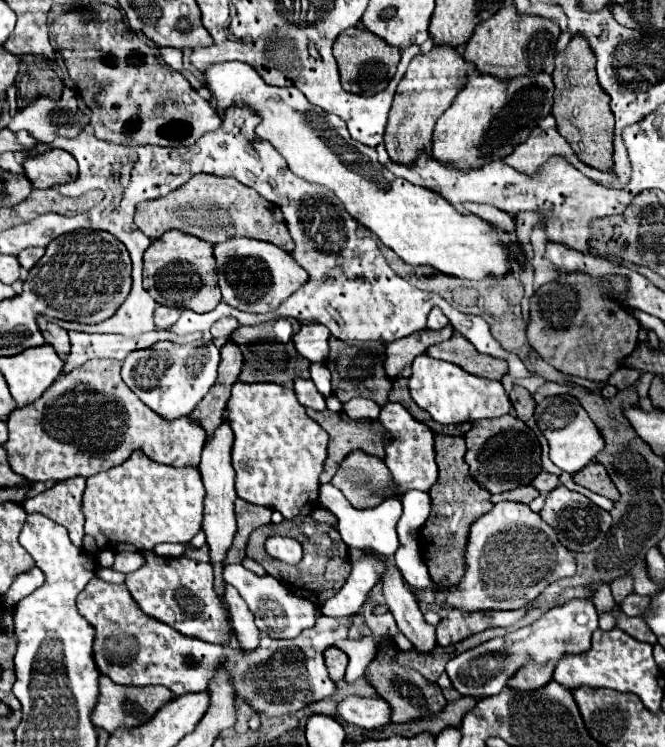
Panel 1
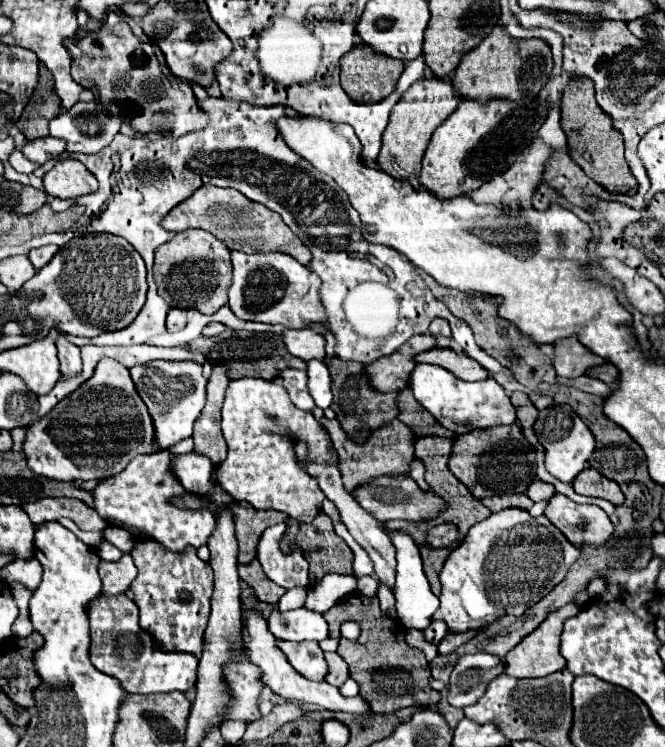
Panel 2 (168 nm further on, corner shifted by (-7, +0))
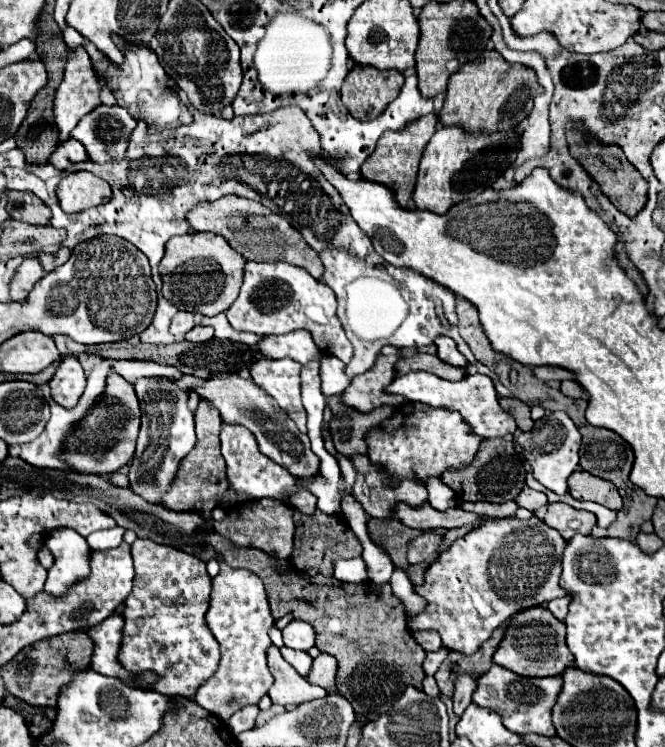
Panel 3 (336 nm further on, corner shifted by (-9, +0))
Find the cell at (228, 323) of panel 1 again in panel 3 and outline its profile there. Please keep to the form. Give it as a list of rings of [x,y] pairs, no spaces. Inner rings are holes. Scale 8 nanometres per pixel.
[[[194,327],[190,333],[186,333],[186,339],[194,341],[194,343],[204,343],[204,341],[212,339],[212,335],[214,335],[212,327]]]

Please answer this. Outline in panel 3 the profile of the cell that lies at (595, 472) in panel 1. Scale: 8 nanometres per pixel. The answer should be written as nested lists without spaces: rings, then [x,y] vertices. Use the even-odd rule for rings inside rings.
[[[574,471],[568,479],[568,491],[574,499],[586,499],[606,505],[608,509],[622,509],[622,497],[614,483],[598,479],[588,471]]]

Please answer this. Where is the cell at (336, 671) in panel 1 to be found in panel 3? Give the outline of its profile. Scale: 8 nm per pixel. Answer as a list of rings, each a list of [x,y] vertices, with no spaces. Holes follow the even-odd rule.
[[[320,653],[314,659],[314,667],[308,675],[308,681],[324,687],[328,693],[334,693],[336,691],[336,671],[338,671],[338,661],[328,653]]]

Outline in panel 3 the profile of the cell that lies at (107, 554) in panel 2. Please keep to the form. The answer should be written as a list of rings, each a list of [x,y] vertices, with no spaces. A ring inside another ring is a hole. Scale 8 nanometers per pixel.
[[[114,527],[114,529],[90,533],[86,537],[86,541],[88,541],[88,545],[94,551],[108,551],[108,549],[116,549],[122,543],[122,535],[124,535],[124,529],[122,527]]]

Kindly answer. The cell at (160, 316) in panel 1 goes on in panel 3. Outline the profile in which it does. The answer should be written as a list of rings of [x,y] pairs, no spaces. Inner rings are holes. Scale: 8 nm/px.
[[[178,311],[172,319],[172,325],[170,325],[170,333],[174,337],[184,337],[192,327],[194,327],[194,313],[186,313],[186,311]]]

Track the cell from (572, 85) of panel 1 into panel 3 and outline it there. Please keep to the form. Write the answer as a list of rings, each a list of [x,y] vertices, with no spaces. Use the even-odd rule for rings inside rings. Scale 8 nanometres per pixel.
[[[570,121],[566,125],[566,139],[572,157],[586,169],[586,173],[600,185],[600,191],[626,215],[636,215],[644,203],[646,203],[646,179],[640,177],[640,173],[626,161],[626,155],[618,145],[604,145],[598,139],[586,135],[582,121]]]

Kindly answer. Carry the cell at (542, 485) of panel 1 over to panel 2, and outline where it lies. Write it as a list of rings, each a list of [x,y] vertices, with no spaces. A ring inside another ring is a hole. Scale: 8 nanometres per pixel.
[[[534,479],[534,481],[532,481],[532,485],[528,487],[526,495],[536,503],[536,501],[542,501],[542,499],[550,499],[550,497],[554,495],[554,487],[552,487],[552,485],[548,485],[548,483],[544,483],[544,481]]]

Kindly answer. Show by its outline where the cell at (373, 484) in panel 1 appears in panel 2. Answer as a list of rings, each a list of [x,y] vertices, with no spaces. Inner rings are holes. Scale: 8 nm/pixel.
[[[380,477],[374,479],[372,485],[362,485],[354,493],[356,501],[378,521],[390,521],[390,519],[404,519],[404,521],[428,521],[436,519],[444,511],[444,501],[436,497],[434,493],[422,491],[416,481],[410,477]]]

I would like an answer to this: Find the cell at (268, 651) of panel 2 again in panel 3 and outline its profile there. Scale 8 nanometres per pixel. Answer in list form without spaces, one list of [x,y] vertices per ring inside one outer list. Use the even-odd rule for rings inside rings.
[[[276,645],[268,647],[268,667],[270,667],[270,673],[274,675],[274,685],[270,687],[268,695],[276,705],[284,705],[292,709],[306,701],[322,699],[328,695],[326,689],[312,685],[290,663],[286,663]]]

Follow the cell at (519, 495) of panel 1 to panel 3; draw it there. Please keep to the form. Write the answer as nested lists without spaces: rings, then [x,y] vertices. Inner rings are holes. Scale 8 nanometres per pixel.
[[[478,501],[478,503],[460,503],[458,507],[466,509],[466,511],[472,511],[476,515],[482,515],[482,517],[512,517],[516,515],[516,509],[518,505],[514,505],[514,501],[506,501],[506,503],[484,503],[484,501]]]

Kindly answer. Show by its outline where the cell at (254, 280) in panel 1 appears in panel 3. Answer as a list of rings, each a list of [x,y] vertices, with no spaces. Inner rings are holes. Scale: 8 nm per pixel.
[[[246,261],[240,295],[226,311],[226,315],[234,329],[252,331],[256,335],[280,335],[294,329],[306,329],[312,333],[322,353],[336,355],[344,363],[348,363],[352,357],[352,345],[336,317],[334,291],[322,281],[314,279],[302,267],[282,261],[276,263]]]

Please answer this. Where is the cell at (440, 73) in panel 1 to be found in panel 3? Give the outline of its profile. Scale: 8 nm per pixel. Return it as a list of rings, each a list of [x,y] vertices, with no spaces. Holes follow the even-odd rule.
[[[428,113],[428,115],[408,123],[404,129],[386,131],[378,141],[376,151],[362,165],[362,177],[370,179],[370,181],[380,181],[380,183],[390,185],[396,191],[398,203],[402,207],[408,207],[412,191],[416,187],[416,177],[418,177],[418,165],[420,165],[420,159],[422,159],[422,151],[424,151],[426,143],[430,141],[430,137],[434,135],[436,125],[438,125],[438,115]]]

